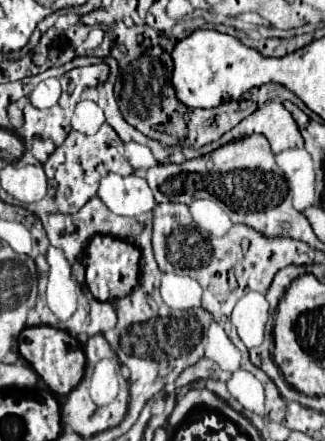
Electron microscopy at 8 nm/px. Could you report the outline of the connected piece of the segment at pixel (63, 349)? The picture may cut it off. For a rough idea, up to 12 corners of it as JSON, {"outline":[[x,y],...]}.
{"outline":[[49,325],[25,327],[19,353],[61,397],[81,381],[83,345]]}

